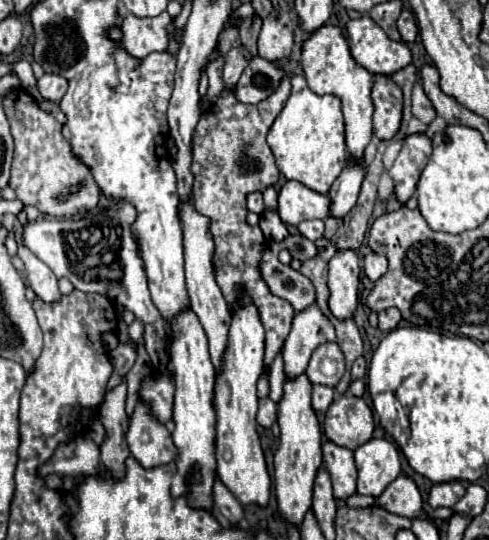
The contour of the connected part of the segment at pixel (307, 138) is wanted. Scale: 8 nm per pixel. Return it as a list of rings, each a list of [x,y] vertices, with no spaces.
[[[294,75],[290,81],[292,93],[268,133],[268,145],[286,179],[300,181],[318,193],[328,193],[348,159],[340,99],[334,95],[312,93],[304,75]]]

